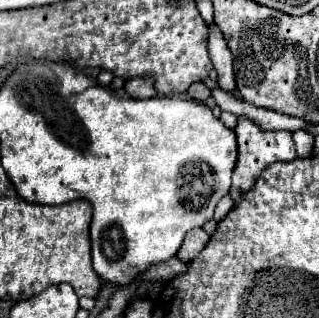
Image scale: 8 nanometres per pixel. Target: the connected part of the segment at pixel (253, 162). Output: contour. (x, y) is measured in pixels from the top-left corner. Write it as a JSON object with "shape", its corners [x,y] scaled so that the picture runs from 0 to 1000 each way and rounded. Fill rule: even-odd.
{"shape":[[[749,368],[743,399],[737,399],[737,425],[743,425],[743,450],[749,450],[749,506],[730,544],[730,582],[724,582],[724,626],[730,645],[743,645],[762,613],[799,582],[799,569],[812,563],[812,550],[824,544],[824,531],[862,506],[918,506],[925,500],[925,450],[918,425],[906,412],[831,412],[818,406],[799,381],[774,374],[774,368]]]}

